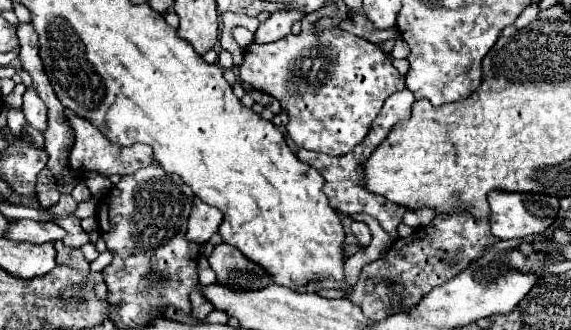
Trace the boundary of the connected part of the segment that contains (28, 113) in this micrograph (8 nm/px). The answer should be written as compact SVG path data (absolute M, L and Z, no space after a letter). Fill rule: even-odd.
M34 86L26 88L26 92L24 92L22 112L24 112L28 124L32 124L40 132L44 132L44 128L46 128L46 106L44 106L42 98L36 94Z

